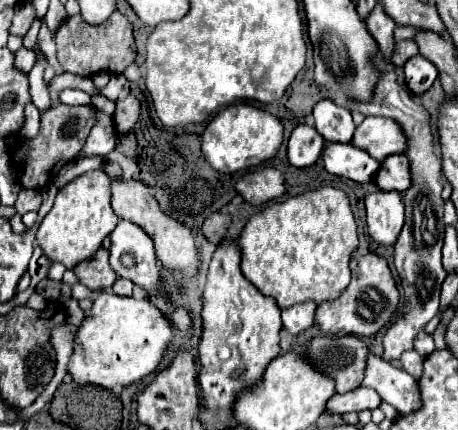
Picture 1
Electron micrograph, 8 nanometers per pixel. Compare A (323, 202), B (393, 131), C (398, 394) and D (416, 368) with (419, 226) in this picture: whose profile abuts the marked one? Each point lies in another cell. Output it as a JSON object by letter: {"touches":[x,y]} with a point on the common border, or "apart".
{"A":"apart","B":{"touches":[397,124]},"C":{"touches":[384,360]},"D":{"touches":[404,351]}}

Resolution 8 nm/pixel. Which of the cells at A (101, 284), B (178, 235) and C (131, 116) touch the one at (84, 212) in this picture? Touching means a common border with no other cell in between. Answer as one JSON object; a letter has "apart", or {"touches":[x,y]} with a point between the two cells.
{"A":{"touches":[87,259]},"B":{"touches":[110,201]},"C":"apart"}

